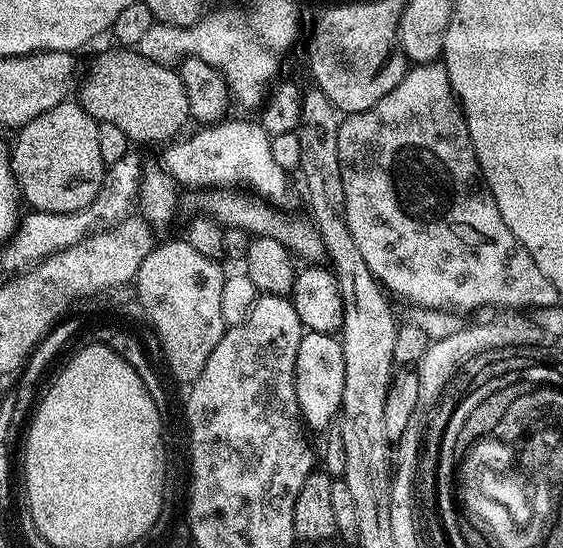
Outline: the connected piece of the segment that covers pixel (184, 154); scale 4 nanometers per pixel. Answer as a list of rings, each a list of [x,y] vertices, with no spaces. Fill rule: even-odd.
[[[227,118],[197,130],[199,132],[195,136],[174,142],[179,144],[171,143],[171,148],[166,152],[164,167],[179,185],[192,184],[202,188],[201,190],[208,190],[248,184],[264,198],[280,196],[285,192],[287,169],[276,166],[276,158],[272,158],[271,137],[262,129],[261,123]]]

